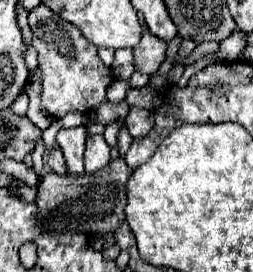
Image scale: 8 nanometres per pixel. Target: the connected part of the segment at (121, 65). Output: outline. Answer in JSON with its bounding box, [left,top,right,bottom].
[112,50,134,80]

